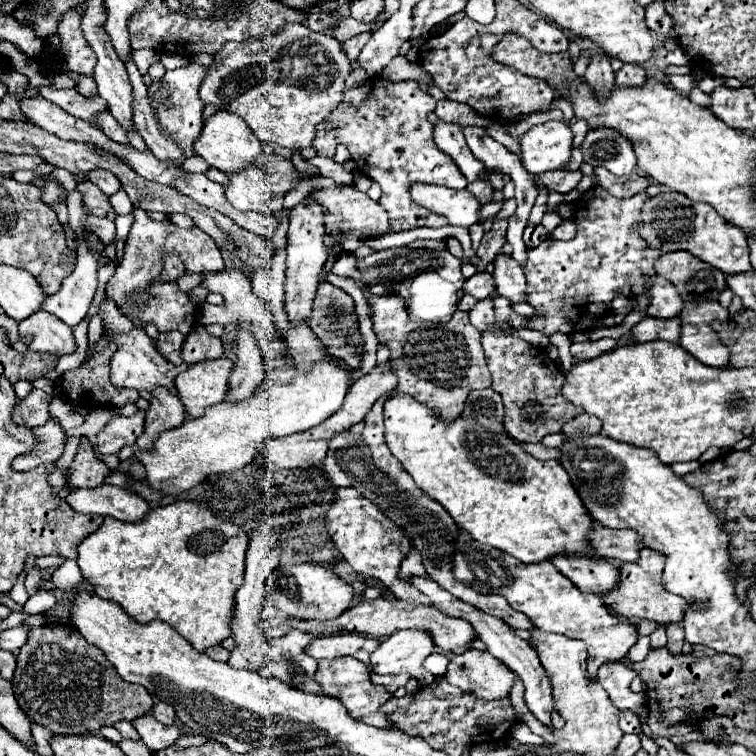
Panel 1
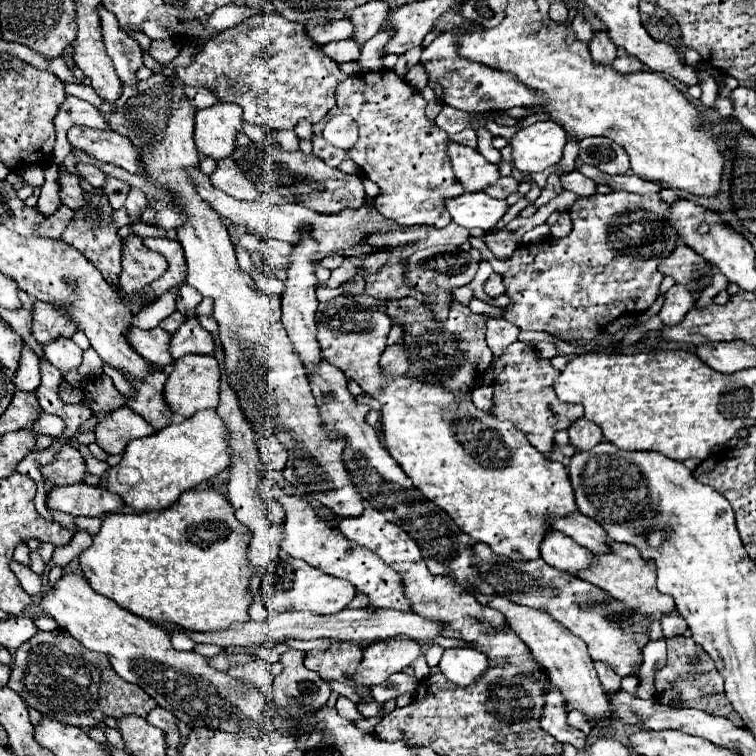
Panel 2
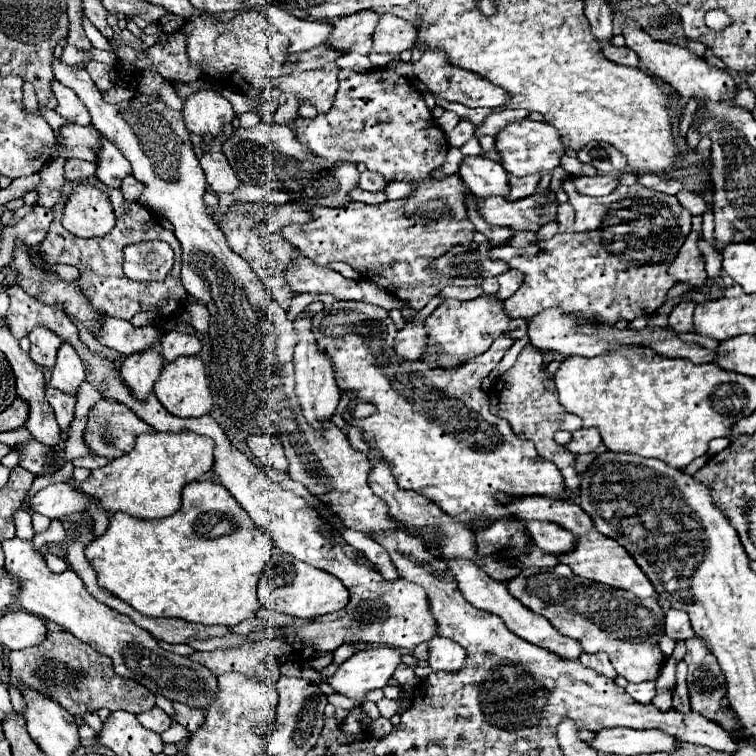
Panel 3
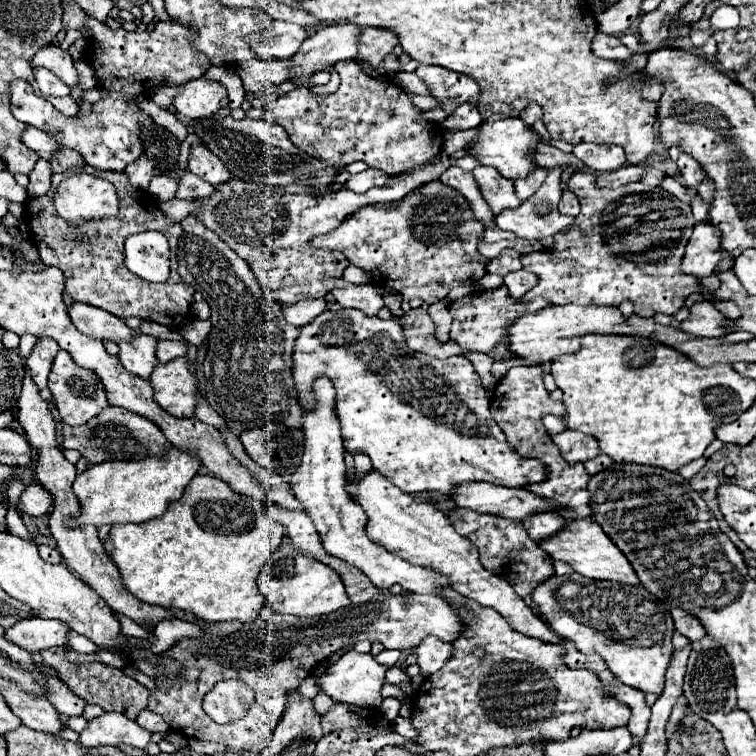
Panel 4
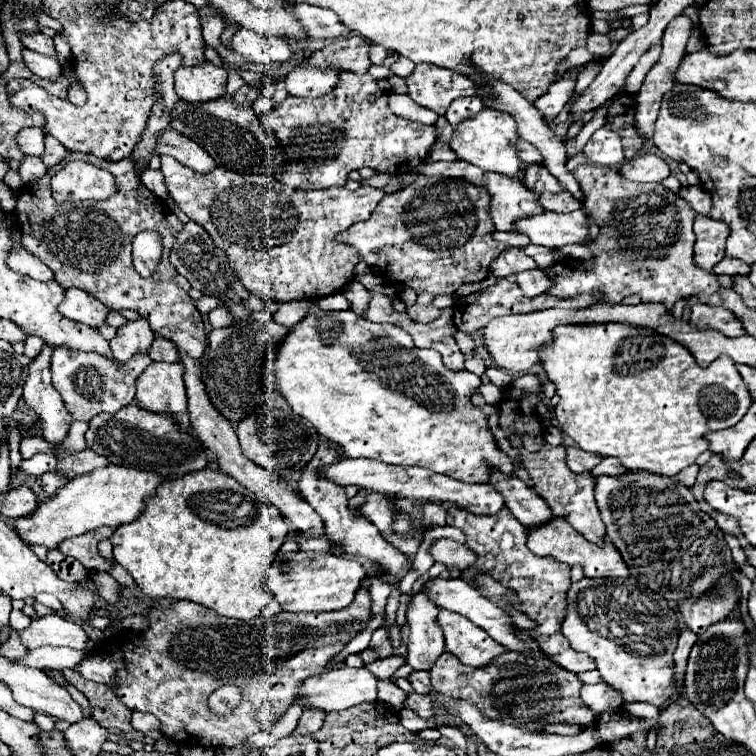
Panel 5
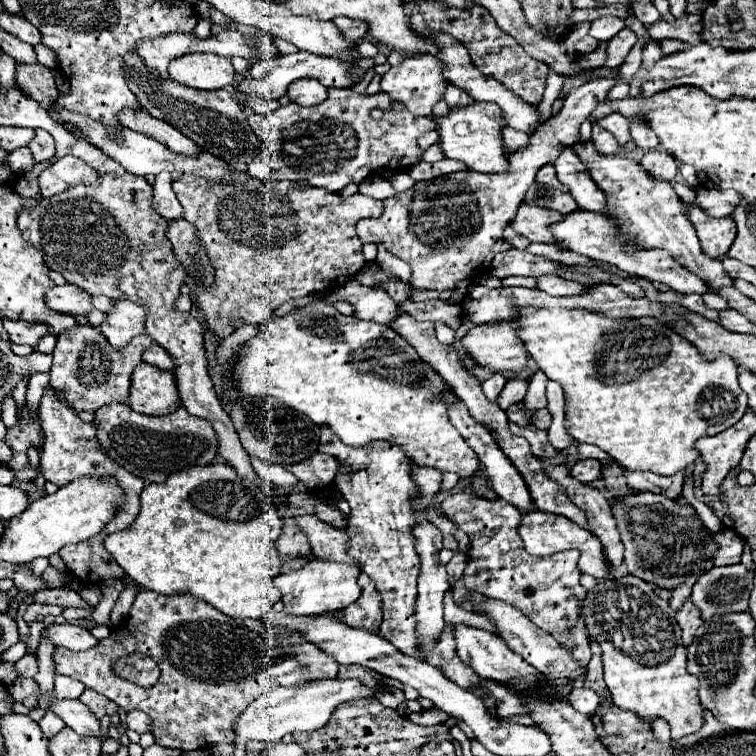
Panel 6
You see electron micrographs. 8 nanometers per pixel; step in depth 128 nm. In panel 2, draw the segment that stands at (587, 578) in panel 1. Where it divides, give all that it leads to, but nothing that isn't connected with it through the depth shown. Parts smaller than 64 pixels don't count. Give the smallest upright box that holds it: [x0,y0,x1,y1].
[540,530,594,574]

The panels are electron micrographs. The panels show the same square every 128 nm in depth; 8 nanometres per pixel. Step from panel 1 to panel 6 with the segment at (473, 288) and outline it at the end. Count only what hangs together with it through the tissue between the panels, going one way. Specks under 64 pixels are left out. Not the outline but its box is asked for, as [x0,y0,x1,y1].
[536,274,588,296]

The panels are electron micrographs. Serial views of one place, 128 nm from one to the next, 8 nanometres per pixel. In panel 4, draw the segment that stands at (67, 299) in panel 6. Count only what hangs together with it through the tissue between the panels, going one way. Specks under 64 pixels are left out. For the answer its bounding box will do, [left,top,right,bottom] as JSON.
[68,304,140,342]

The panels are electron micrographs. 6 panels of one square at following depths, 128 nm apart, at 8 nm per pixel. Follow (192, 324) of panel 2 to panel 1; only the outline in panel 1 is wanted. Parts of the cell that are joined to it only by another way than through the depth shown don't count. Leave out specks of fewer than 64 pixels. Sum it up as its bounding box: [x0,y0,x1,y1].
[184,324,224,364]

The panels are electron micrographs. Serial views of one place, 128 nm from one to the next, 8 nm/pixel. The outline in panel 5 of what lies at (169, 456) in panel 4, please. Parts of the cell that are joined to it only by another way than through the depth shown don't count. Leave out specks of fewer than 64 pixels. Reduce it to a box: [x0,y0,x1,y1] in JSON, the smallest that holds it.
[14,464,168,550]

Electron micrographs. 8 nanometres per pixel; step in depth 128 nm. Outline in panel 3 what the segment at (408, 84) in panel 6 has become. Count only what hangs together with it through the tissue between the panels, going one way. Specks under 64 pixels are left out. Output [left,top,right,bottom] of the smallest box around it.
[414,48,512,108]

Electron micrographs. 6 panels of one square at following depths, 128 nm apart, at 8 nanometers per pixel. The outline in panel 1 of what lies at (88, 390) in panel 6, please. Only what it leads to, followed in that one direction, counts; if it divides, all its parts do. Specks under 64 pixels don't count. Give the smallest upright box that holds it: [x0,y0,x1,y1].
[18,312,76,354]

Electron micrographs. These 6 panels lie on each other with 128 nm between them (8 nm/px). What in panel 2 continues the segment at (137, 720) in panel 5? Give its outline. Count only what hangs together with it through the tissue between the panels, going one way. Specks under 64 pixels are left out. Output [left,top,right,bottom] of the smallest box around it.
[148,706,180,748]

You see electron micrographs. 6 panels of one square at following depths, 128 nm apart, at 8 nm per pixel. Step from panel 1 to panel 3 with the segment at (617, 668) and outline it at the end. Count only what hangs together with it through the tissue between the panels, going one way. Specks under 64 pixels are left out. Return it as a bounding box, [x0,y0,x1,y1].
[580,652,616,680]

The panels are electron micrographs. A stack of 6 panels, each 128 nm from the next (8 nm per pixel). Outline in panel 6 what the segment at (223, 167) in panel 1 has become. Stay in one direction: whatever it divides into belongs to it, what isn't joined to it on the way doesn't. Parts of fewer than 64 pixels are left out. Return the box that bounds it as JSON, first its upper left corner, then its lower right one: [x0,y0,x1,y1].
[170,54,234,90]

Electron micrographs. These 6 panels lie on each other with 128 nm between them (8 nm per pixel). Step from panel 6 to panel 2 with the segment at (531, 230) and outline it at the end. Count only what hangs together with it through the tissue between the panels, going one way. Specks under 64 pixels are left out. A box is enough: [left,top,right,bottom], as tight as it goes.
[446,140,500,192]

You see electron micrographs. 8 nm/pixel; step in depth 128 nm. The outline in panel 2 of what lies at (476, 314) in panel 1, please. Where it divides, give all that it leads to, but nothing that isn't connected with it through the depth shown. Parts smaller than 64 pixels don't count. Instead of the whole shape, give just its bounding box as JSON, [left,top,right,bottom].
[486,318,520,356]

